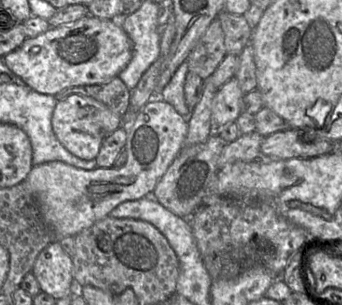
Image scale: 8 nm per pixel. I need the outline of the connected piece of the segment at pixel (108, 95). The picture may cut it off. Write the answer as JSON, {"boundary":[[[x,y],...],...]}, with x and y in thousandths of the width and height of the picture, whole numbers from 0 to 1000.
{"boundary":[[[336,252],[307,275],[211,285],[170,305],[161,318],[175,328],[213,308],[275,321],[354,384],[374,367],[380,348],[383,298],[348,252]]]}

